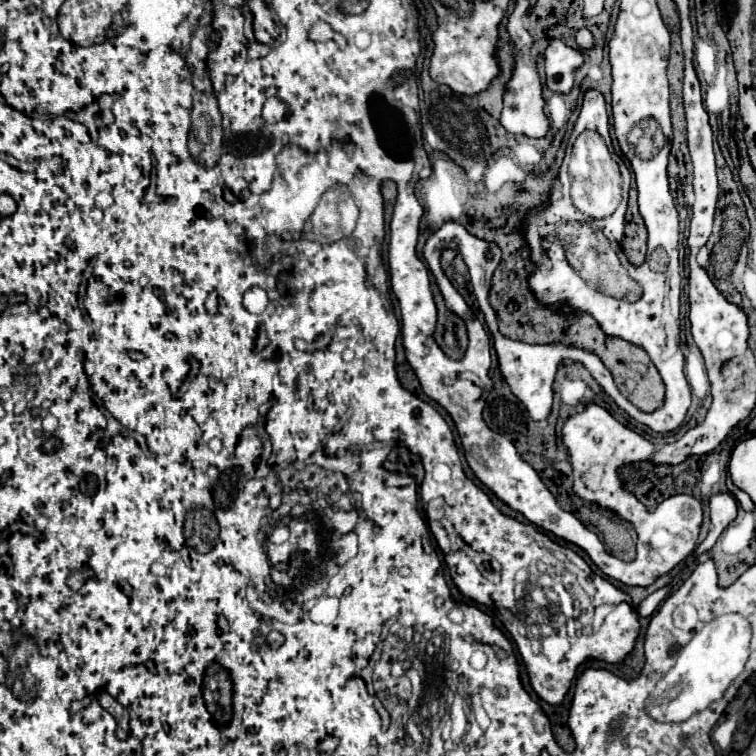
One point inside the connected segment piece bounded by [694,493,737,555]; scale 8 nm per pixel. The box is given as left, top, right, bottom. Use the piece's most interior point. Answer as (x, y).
(723, 508)

